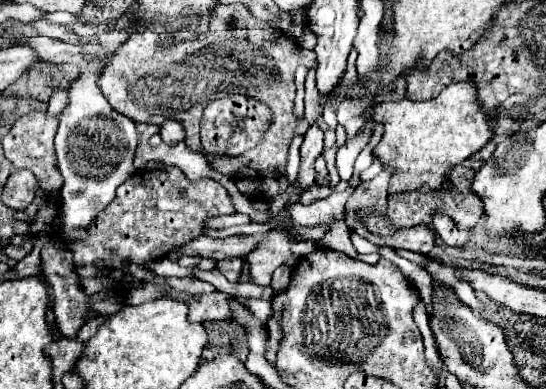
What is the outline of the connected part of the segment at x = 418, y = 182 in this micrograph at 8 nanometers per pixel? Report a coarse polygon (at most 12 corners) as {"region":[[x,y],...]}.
{"region":[[469,80],[429,102],[381,102],[373,152],[389,192],[449,190],[493,138],[497,114]]}

